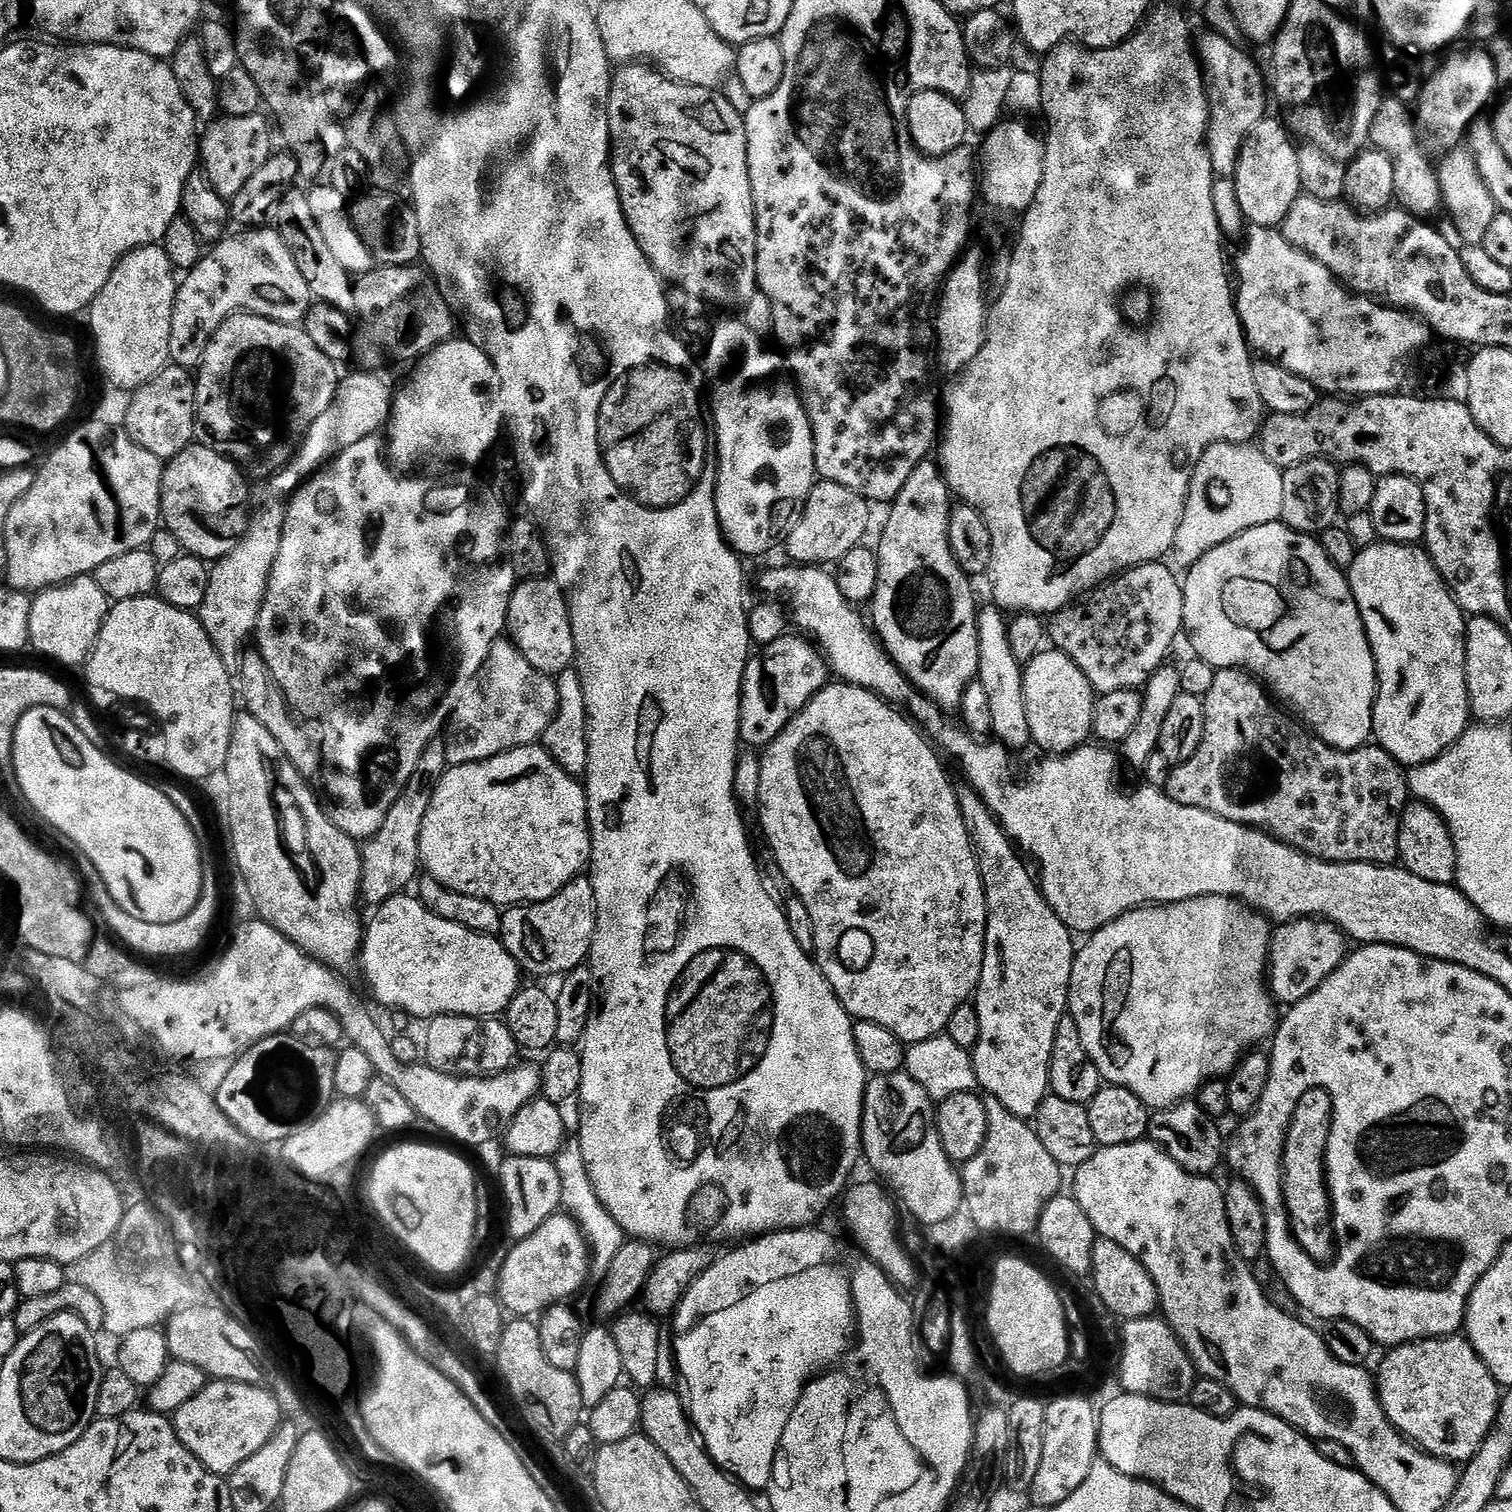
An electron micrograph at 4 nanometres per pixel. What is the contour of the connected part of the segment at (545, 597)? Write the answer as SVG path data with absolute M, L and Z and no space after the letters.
M524 578L517 583L508 607L507 635L516 649L544 676L553 678L573 667L576 658L572 619L564 592L552 578Z

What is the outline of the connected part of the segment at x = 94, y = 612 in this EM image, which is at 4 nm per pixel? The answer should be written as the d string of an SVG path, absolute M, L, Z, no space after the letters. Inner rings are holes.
M80 576L67 584L35 593L30 610L30 644L60 664L83 665L96 646L110 601L91 576Z

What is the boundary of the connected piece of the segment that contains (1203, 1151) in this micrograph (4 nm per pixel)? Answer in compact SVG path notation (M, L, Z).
M1181 1102L1174 1108L1162 1108L1151 1113L1148 1122L1148 1136L1151 1143L1158 1145L1163 1152L1170 1154L1170 1158L1174 1158L1174 1162L1178 1162L1178 1166L1182 1166L1188 1172L1193 1172L1195 1176L1211 1177L1212 1172L1216 1172L1220 1168L1220 1163L1224 1160L1224 1136L1220 1133L1221 1125L1217 1121L1212 1120L1204 1109L1200 1108L1196 1102Z

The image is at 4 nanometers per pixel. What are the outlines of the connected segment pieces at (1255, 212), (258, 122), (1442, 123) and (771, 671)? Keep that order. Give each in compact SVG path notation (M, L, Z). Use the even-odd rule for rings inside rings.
M1265 118L1254 126L1240 151L1240 164L1234 177L1244 219L1257 228L1279 229L1302 195L1297 145L1292 145L1294 137L1287 127L1276 120Z
M260 114L246 118L221 115L207 125L208 133L205 136L203 133L200 140L199 159L203 172L210 178L210 186L214 186L220 196L236 196L238 190L242 190L242 186L246 186L246 182L250 182L250 178L254 178L254 174L258 174L258 170L262 170L262 166L266 166L268 159L274 155L273 129L269 121L264 121L262 117Z
M1453 51L1448 61L1433 74L1429 80L1423 81L1420 89L1420 99L1414 108L1414 119L1416 121L1416 131L1421 137L1433 140L1440 148L1448 148L1444 150L1452 150L1457 147L1456 144L1465 139L1466 133L1473 124L1476 123L1480 112L1492 100L1492 95L1498 89L1498 81L1496 79L1496 66L1493 60L1493 53L1487 52L1456 52Z
M786 634L770 642L761 651L764 653L761 654L760 660L753 659L749 663L740 695L740 739L749 749L763 750L772 744L774 738L778 738L789 722L829 683L830 664L825 653L811 639L800 634L792 635Z

